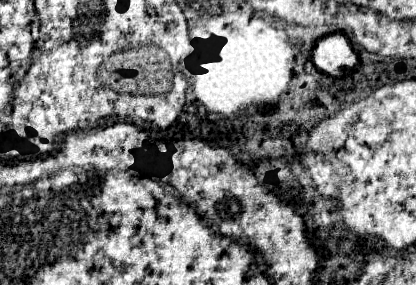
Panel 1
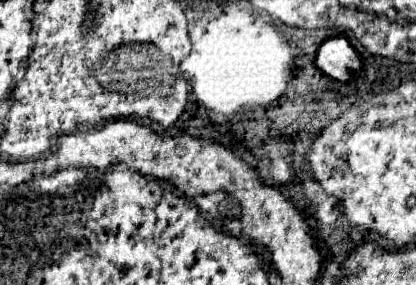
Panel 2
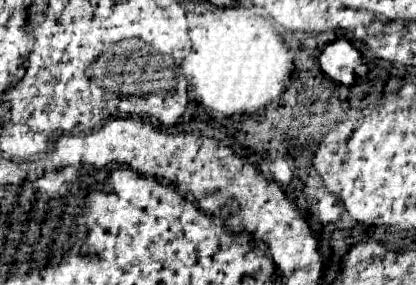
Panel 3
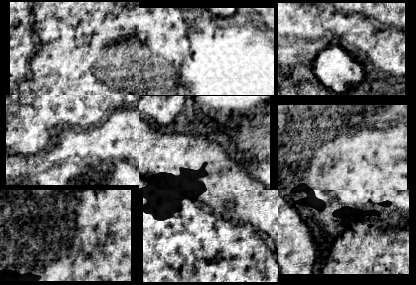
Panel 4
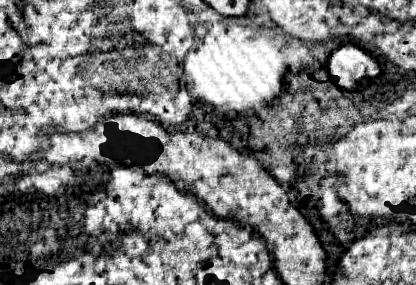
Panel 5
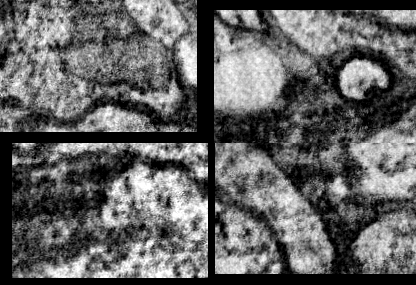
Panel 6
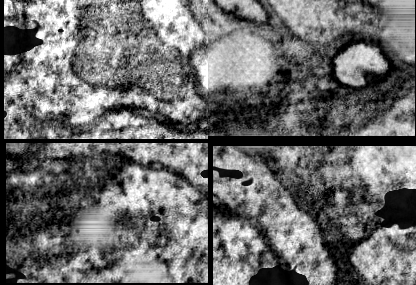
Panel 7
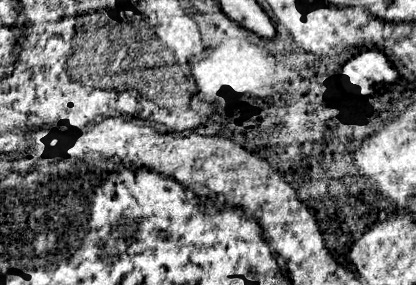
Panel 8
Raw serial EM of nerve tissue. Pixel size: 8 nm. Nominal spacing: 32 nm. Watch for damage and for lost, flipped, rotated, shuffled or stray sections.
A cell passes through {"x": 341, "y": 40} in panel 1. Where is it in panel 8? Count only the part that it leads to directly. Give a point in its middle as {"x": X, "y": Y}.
{"x": 359, "y": 77}

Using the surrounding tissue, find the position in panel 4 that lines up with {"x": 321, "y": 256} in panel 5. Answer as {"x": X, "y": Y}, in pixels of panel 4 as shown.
{"x": 312, "y": 242}

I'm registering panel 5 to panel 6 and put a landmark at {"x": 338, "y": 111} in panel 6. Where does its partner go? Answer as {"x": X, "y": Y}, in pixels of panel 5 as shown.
{"x": 333, "y": 102}

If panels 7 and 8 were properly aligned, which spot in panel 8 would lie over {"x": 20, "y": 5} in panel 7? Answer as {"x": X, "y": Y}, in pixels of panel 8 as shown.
{"x": 22, "y": 8}

